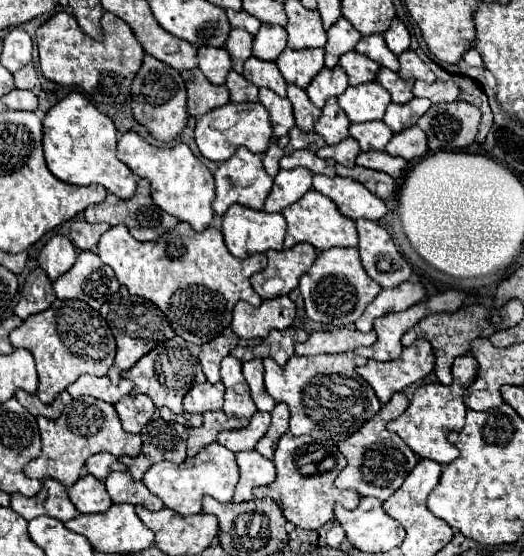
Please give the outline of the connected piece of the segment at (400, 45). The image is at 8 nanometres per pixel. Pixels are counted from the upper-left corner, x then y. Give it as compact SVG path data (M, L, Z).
M397 17L393 19L391 27L383 33L383 37L385 37L385 41L387 41L387 47L389 47L395 55L401 55L403 51L409 49L409 31L407 31L407 27L405 27Z

